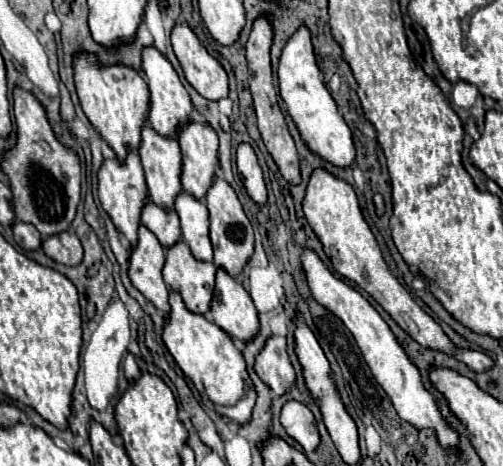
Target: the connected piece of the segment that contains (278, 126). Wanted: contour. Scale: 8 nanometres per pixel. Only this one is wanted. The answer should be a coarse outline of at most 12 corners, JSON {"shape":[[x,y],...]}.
{"shape":[[268,17],[246,43],[250,93],[262,141],[282,177],[298,185],[300,161],[272,81]]}

